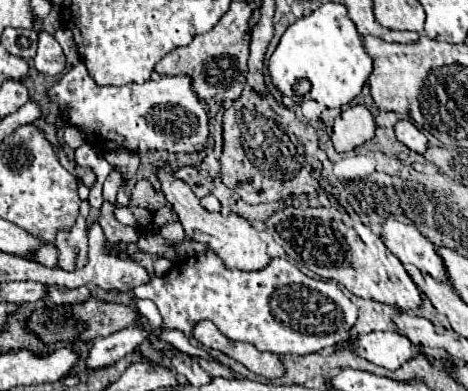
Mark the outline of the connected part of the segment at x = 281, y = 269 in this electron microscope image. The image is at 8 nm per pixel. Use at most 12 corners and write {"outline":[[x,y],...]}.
{"outline":[[210,249],[134,289],[166,329],[306,355],[356,305],[286,259],[226,269]]}

